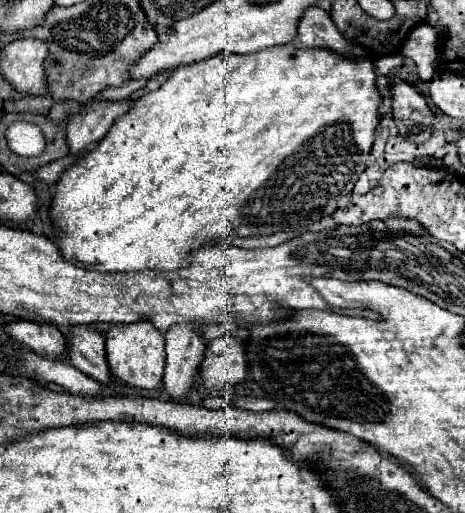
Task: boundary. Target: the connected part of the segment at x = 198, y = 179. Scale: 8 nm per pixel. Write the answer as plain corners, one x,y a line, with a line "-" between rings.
293,43
267,47
259,53
249,55
225,55
217,53
209,59
197,61
193,65
181,65
171,71
169,79
157,89
133,103
133,107
115,119
109,133
101,143
81,157
71,169
67,169
57,183
57,193
53,195
51,215
55,227
55,243
59,251
69,261
81,261
93,265
97,271
141,271
141,269
161,269
173,271
189,263
189,257
195,249
205,245
215,237
251,237
251,235
271,235
277,231
303,231
313,221
329,217
351,193
357,183
359,173
365,169
367,155
375,141
375,131
381,123
381,93
375,85
377,71
375,59
369,55
337,55
325,47
301,49

